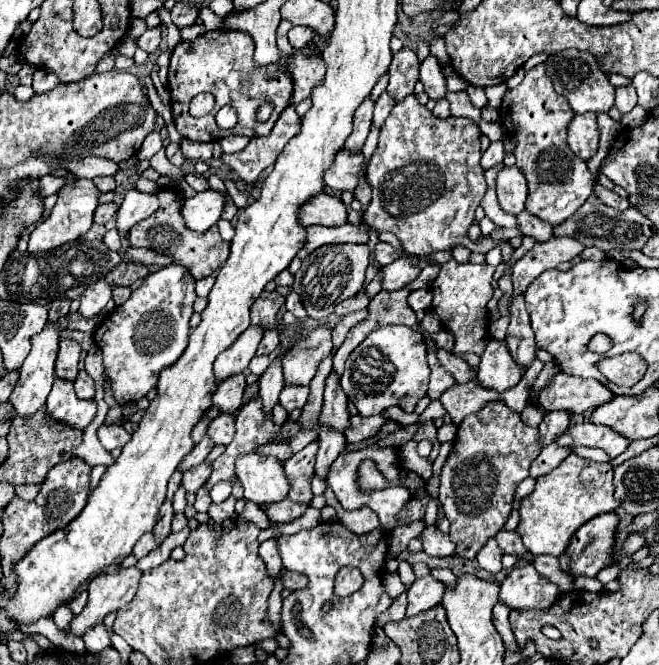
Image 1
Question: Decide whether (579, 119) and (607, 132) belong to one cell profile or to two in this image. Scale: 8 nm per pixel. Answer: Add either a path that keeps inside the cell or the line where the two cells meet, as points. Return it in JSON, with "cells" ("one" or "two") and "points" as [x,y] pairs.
{"cells":"two","points":[[587,161],[590,161],[596,155],[596,152],[599,148],[600,129],[597,121],[597,115]]}

